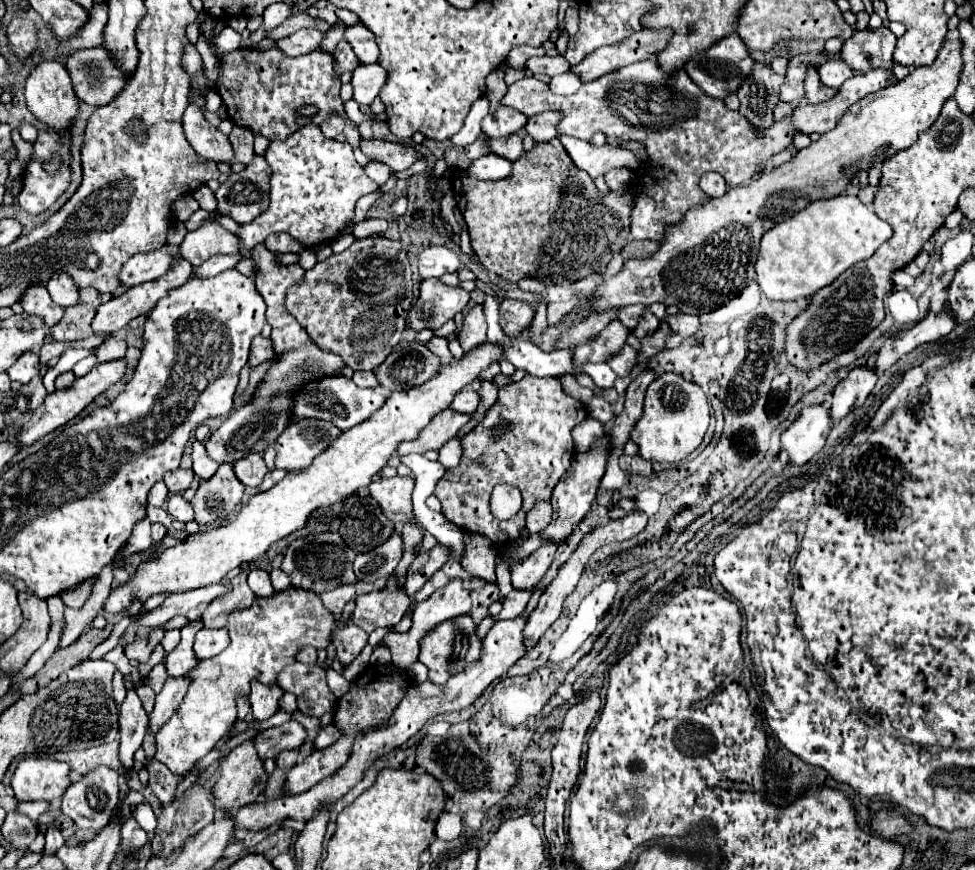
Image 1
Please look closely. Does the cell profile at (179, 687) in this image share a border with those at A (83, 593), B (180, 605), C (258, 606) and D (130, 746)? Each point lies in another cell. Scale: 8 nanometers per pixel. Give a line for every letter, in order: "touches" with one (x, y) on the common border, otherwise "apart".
A: apart
B: apart
C: touches (178, 708)
D: touches (147, 723)

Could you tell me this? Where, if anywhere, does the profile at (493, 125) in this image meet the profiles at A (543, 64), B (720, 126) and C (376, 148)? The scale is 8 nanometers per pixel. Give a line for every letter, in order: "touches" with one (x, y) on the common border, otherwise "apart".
A: apart
B: touches (515, 109)
C: apart

